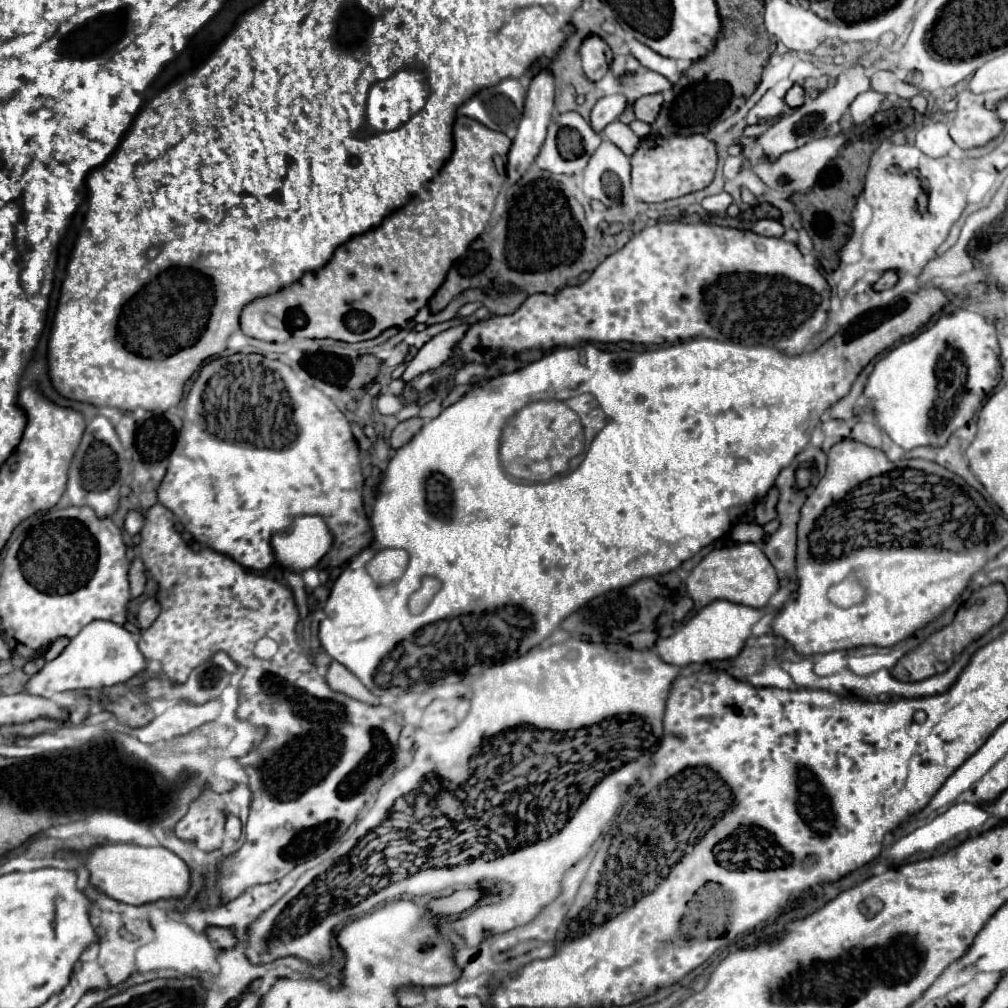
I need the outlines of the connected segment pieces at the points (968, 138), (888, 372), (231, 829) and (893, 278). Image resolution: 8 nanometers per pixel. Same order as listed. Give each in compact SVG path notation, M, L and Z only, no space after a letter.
M969 89L957 95L957 111L949 125L951 139L963 147L979 147L999 135L1003 123L993 111L983 107L983 95L975 95Z
M967 307L955 313L941 315L931 327L913 335L907 341L895 345L883 355L867 377L863 395L869 399L869 411L875 415L879 427L903 449L915 449L921 445L941 447L947 439L967 425L977 409L983 407L985 397L1001 381L1001 347L997 341L997 327L985 315Z
M227 813L227 819L225 819L225 835L231 839L239 839L241 835L241 821L231 813Z
M883 273L881 277L879 277L879 281L873 285L873 289L875 291L883 291L883 289L889 289L889 287L893 287L897 283L897 273Z

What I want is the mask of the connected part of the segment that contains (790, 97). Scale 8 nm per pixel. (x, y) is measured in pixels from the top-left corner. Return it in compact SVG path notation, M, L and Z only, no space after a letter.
M793 85L793 87L787 91L785 101L787 101L787 105L793 107L793 109L797 109L799 105L803 105L803 101L805 101L805 91L803 91L803 87L801 87L801 85Z

